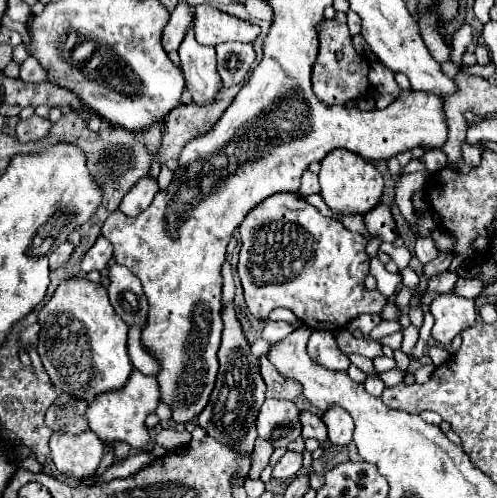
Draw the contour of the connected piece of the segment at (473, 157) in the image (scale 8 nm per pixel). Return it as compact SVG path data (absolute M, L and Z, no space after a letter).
M463 144L463 160L465 160L467 166L477 166L479 160L481 160L481 148L479 148L479 144L475 144L475 146Z

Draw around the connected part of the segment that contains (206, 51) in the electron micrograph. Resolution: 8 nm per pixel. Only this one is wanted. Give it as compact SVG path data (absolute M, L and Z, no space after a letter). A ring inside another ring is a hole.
M189 28L185 40L179 46L179 56L187 90L193 96L193 102L197 102L199 106L213 104L219 94L217 90L221 90L215 48L199 44L193 38L193 30Z

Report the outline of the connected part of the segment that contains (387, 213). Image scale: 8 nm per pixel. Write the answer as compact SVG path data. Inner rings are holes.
M379 204L373 210L369 210L369 214L363 214L363 222L365 222L367 232L371 236L377 236L383 242L393 242L397 238L395 220L387 204Z

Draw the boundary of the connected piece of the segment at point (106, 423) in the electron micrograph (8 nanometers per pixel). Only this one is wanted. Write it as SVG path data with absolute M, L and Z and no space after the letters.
M139 370L131 372L131 378L127 380L127 384L121 390L111 390L111 392L103 392L97 394L97 398L89 404L87 408L87 422L89 422L89 430L93 430L95 434L99 434L105 442L107 442L107 454L101 460L99 468L97 468L97 476L103 476L105 470L109 470L109 466L113 464L113 442L115 440L123 440L127 442L131 448L143 448L149 442L149 430L145 426L145 418L147 414L155 412L157 404L159 404L159 384L155 376L145 376Z

